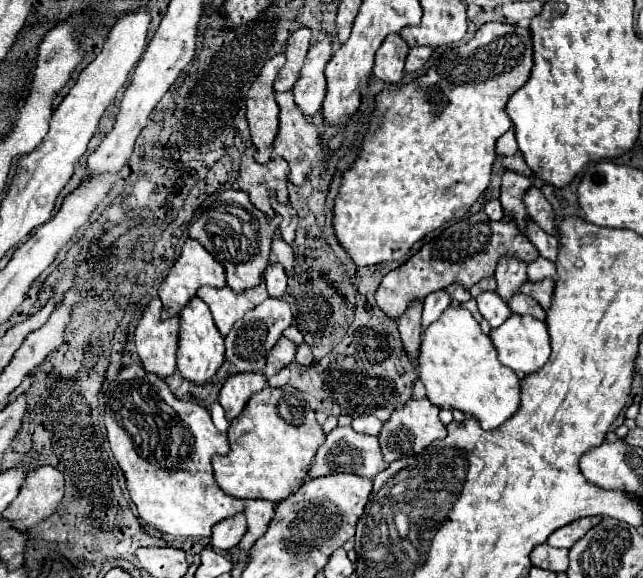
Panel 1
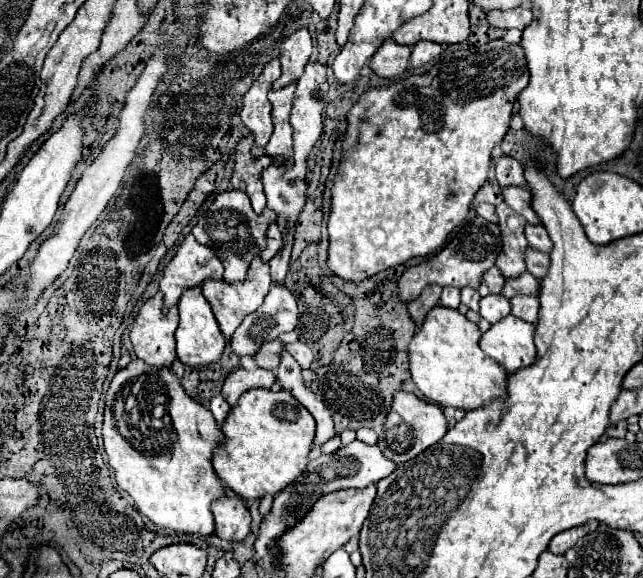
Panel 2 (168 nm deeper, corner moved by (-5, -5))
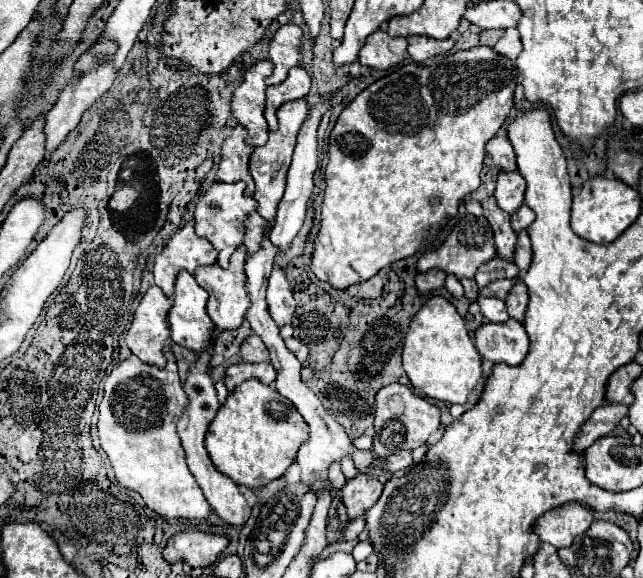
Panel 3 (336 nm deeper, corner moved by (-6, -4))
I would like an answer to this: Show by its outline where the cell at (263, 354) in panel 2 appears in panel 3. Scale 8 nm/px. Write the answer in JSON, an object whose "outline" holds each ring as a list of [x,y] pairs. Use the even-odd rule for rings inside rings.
{"outline":[[[250,335],[240,349],[240,355],[244,357],[244,361],[250,363],[262,363],[262,361],[270,361],[268,349],[264,347],[264,341],[258,335]]]}

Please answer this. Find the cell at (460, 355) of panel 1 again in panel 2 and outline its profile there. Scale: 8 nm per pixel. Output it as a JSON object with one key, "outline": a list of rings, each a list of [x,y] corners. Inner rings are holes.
{"outline":[[[433,306],[429,310],[425,322],[415,332],[409,344],[411,378],[429,402],[473,410],[505,394],[505,370],[487,354],[483,354],[477,344],[479,338],[481,332],[477,324],[469,322],[457,310],[445,306]]]}

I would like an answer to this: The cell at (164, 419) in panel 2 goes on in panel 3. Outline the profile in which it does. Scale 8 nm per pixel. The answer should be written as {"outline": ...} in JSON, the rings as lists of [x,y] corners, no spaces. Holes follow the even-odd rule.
{"outline":[[[168,349],[164,355],[168,361],[164,369],[140,363],[136,355],[130,355],[112,369],[98,405],[98,437],[112,463],[116,481],[140,493],[150,511],[166,519],[200,521],[208,517],[210,505],[188,471],[176,431],[188,397],[184,395],[172,351]]]}

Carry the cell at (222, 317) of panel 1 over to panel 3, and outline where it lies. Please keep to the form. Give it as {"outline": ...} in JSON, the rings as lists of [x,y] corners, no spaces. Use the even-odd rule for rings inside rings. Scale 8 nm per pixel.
{"outline":[[[240,245],[232,259],[230,259],[230,267],[222,269],[220,265],[210,265],[210,267],[198,267],[196,269],[196,281],[200,287],[204,287],[208,291],[208,315],[214,321],[214,325],[220,331],[234,331],[236,327],[242,325],[242,321],[246,319],[246,311],[248,311],[248,289],[244,287],[244,259],[246,259],[246,251],[244,245]]]}

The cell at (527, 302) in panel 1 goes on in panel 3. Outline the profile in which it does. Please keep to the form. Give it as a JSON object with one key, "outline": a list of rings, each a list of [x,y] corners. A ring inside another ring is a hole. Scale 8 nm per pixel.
{"outline":[[[518,281],[512,291],[506,297],[506,307],[508,307],[508,315],[516,321],[522,321],[526,315],[526,307],[528,307],[528,289],[522,281]]]}

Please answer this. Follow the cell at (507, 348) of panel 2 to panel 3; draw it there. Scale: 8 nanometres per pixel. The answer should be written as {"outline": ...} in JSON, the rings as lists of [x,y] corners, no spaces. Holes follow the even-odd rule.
{"outline":[[[508,319],[504,323],[486,323],[474,333],[478,353],[492,363],[520,365],[528,355],[530,339],[520,321]]]}

